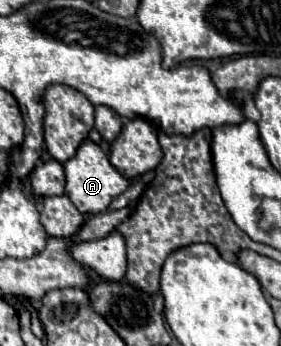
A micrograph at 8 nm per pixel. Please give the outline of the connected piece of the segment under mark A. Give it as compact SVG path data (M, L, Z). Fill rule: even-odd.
M85 141L79 151L75 153L73 159L65 163L65 175L67 175L67 197L73 201L73 205L83 213L83 215L97 215L105 213L115 197L119 197L127 187L129 179L121 177L117 169L113 169L109 157L99 149L99 145Z

